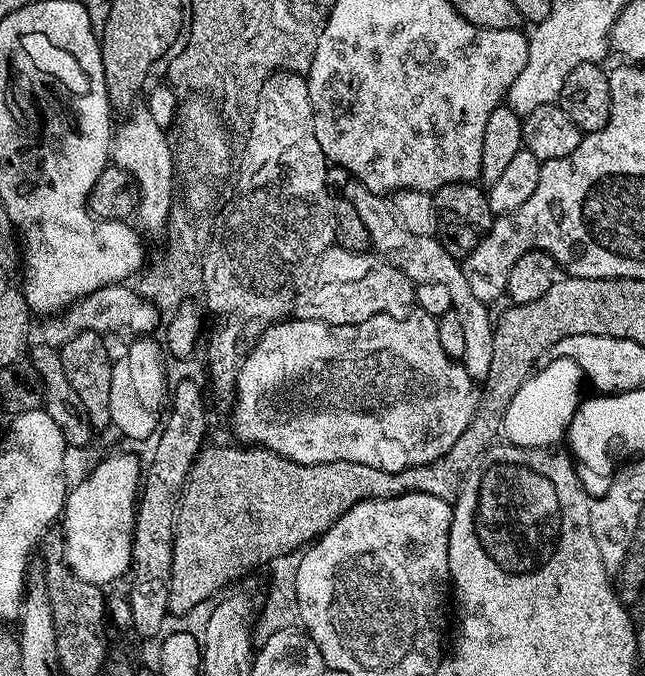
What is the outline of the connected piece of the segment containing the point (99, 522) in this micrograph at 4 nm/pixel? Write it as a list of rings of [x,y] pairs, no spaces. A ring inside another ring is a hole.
[[[128,452],[108,456],[80,485],[69,491],[64,502],[64,553],[62,559],[78,578],[108,586],[132,566],[132,535],[137,499],[141,493],[142,464]]]

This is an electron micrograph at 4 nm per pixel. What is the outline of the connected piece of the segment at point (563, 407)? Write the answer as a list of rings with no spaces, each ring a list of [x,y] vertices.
[[[553,357],[549,361],[528,377],[507,407],[501,431],[511,444],[523,448],[555,447],[555,443],[565,437],[573,414],[582,401],[580,382],[583,383],[584,375],[578,364],[570,358]]]

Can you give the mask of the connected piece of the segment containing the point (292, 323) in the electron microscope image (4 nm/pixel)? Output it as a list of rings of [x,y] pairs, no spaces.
[[[419,310],[413,311],[406,316],[378,315],[361,324],[327,324],[301,318],[292,320],[285,318],[268,328],[249,347],[248,355],[240,362],[240,371],[236,373],[236,405],[232,408],[232,424],[236,427],[237,441],[248,446],[259,446],[268,448],[271,452],[277,452],[279,456],[286,457],[299,464],[321,464],[322,462],[362,462],[362,466],[374,466],[382,470],[397,472],[406,470],[410,466],[422,466],[442,458],[462,438],[462,430],[470,426],[470,418],[476,413],[476,402],[478,399],[478,384],[470,374],[466,374],[463,363],[452,360],[442,350],[438,342],[437,317],[426,314]]]

